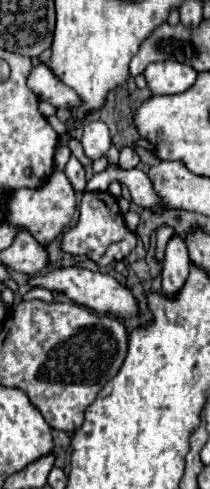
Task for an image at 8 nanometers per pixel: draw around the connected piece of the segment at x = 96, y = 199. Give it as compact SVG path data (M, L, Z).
M83 193L81 209L79 209L79 221L75 227L65 233L61 248L71 255L87 255L91 261L99 263L105 249L113 241L123 241L125 237L131 237L131 231L125 227L123 215L119 211L119 205L111 193Z

